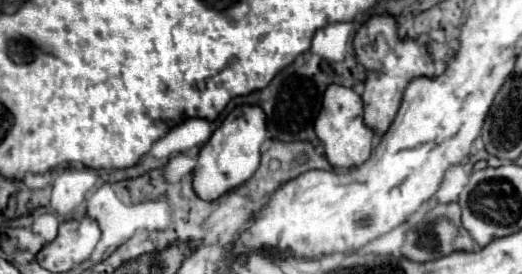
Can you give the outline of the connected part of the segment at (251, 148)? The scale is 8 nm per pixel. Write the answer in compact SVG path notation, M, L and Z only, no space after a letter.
M239 105L235 107L221 127L211 135L207 145L201 147L197 157L197 167L193 169L193 189L201 199L217 199L227 191L239 187L247 181L259 167L261 145L267 139L267 115L259 105Z

